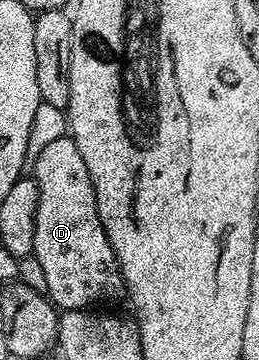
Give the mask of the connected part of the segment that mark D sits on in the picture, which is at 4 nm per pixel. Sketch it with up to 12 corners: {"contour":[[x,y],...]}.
{"contour":[[75,140],[37,152],[32,252],[48,299],[84,310],[116,256]]}

